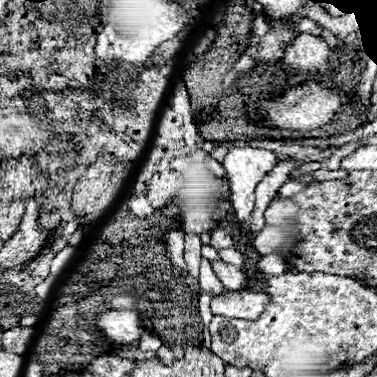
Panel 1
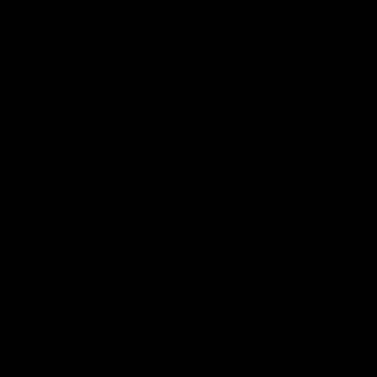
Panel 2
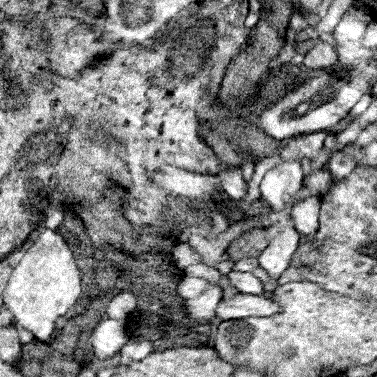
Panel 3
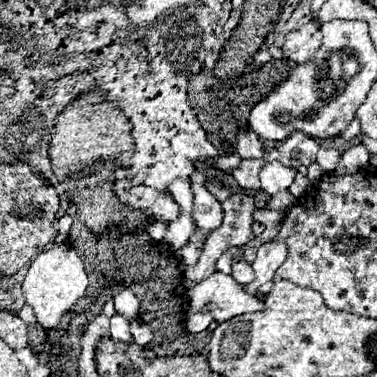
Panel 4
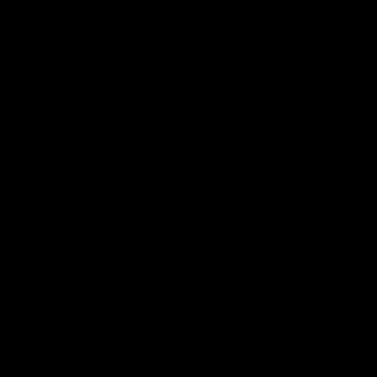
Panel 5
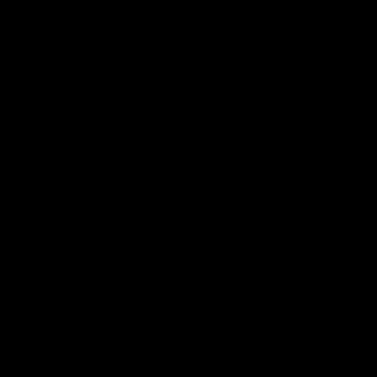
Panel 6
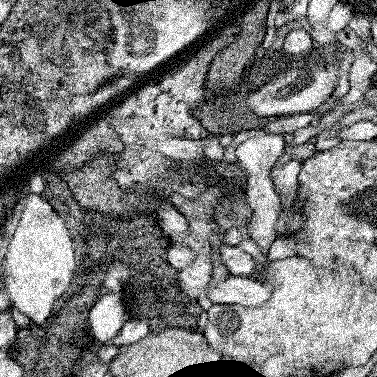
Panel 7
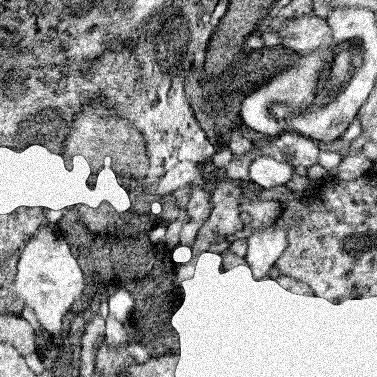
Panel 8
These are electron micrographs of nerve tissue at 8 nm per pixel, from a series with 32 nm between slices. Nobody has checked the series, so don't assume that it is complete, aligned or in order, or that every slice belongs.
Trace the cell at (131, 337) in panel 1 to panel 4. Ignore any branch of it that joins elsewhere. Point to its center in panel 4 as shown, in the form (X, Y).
(121, 328)

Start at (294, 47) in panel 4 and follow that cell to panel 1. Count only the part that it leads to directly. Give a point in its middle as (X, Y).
(308, 53)

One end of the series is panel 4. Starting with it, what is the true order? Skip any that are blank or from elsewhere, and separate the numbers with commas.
4, 8, 3, 7, 1

